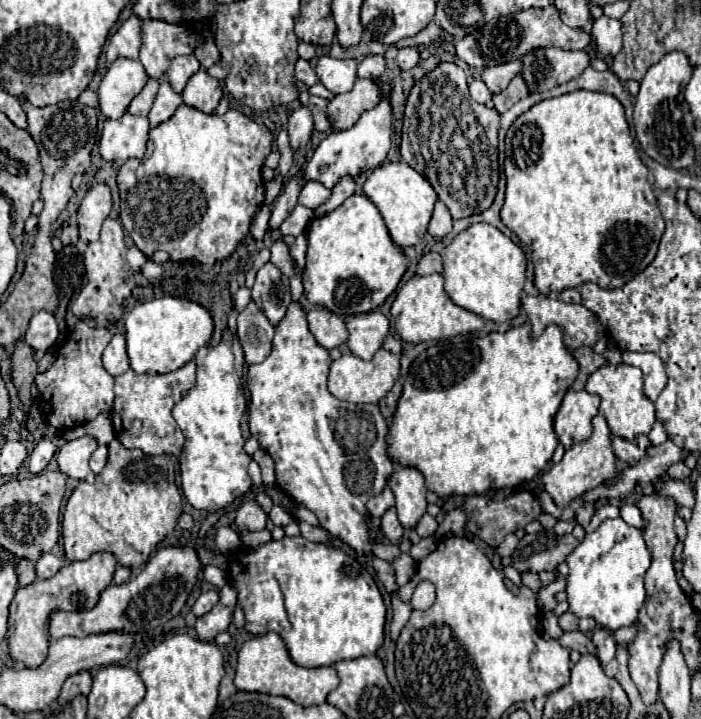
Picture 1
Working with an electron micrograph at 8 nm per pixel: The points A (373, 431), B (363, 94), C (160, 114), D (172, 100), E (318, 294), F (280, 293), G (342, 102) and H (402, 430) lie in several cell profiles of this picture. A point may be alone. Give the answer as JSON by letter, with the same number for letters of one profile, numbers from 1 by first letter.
{"A":1,"B":2,"C":3,"D":3,"E":4,"F":5,"G":2,"H":6}

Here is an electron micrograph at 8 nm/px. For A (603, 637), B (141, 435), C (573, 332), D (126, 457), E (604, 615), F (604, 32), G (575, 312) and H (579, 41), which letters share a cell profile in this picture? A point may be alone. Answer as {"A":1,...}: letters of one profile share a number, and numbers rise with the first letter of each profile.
{"A":1,"B":2,"C":3,"D":4,"E":5,"F":6,"G":3,"H":7}

